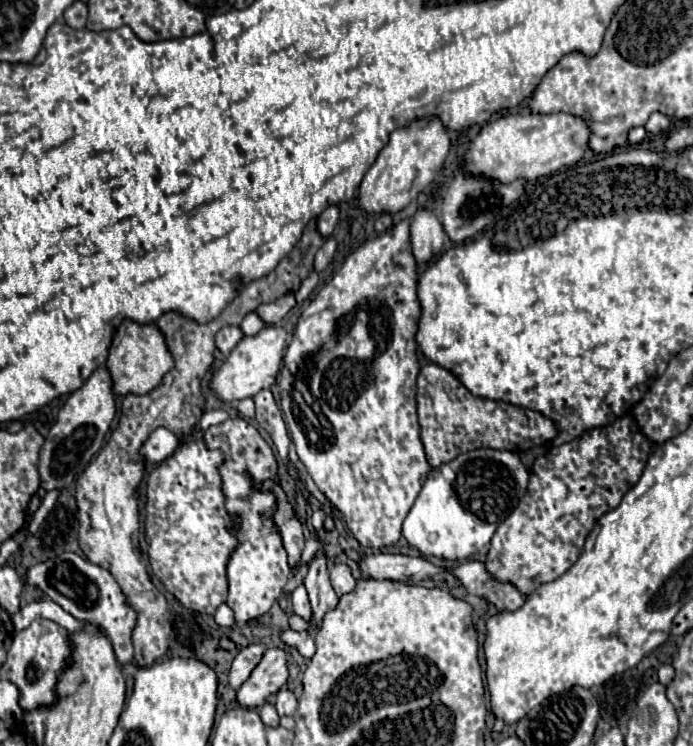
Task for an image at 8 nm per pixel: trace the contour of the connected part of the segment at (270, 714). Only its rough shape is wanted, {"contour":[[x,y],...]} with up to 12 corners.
{"contour":[[265,703],[259,709],[265,725],[277,727],[279,715],[273,703]]}

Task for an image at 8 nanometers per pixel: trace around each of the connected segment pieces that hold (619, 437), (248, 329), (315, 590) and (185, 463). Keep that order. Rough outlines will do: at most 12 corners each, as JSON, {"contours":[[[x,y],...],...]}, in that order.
{"contours":[[[625,415],[551,447],[485,561],[521,593],[561,577],[639,481]],[[257,313],[245,315],[241,331],[245,335],[259,333],[265,323]],[[319,553],[309,565],[305,589],[313,607],[311,627],[339,601]],[[181,443],[147,481],[149,563],[187,609],[227,599],[237,517],[221,451]]]}

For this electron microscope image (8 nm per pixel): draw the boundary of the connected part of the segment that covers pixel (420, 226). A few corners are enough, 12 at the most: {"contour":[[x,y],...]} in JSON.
{"contour":[[435,213],[411,219],[411,249],[419,265],[443,251],[445,231]]}

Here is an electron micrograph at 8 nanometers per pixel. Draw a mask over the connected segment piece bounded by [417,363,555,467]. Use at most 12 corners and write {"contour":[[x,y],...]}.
{"contour":[[435,363],[419,371],[431,467],[477,447],[555,437],[541,413],[475,397]]}

